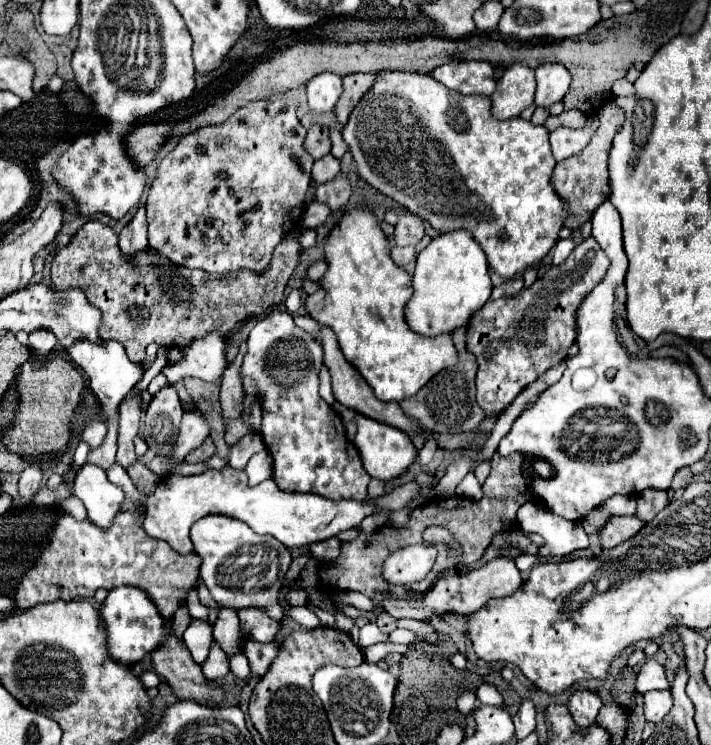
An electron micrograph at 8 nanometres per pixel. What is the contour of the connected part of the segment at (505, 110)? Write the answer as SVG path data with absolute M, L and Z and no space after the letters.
M511 64L491 96L491 114L495 120L519 116L533 104L535 72L523 64Z

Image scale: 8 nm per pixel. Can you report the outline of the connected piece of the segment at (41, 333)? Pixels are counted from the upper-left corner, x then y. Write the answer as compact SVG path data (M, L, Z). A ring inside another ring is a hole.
M45 328L33 330L29 334L29 348L39 356L47 356L51 350L57 348L57 338L53 336L51 330L45 330Z

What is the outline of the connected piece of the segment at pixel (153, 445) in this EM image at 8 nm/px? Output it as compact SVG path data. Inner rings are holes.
M173 384L153 396L144 420L145 442L153 454L169 456L173 452L179 436L181 416L183 406Z

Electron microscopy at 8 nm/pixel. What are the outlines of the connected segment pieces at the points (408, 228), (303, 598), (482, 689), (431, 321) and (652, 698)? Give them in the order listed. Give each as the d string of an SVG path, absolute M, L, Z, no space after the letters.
M405 212L395 224L395 242L397 246L415 246L423 238L423 220Z
M293 586L293 590L286 594L284 598L291 606L305 606L308 596L304 589Z
M481 684L477 688L477 698L481 700L481 704L486 705L503 705L503 697L499 691L491 684Z
M465 230L439 234L417 256L413 288L415 294L405 308L405 318L415 332L423 336L437 336L441 332L453 332L457 326L467 326L471 316L489 300L493 290L481 244Z
M651 690L643 694L643 708L647 722L659 724L673 708L673 696L669 690Z

